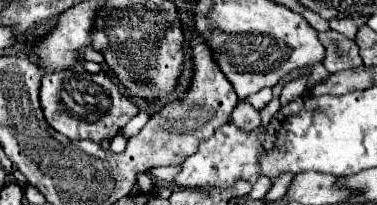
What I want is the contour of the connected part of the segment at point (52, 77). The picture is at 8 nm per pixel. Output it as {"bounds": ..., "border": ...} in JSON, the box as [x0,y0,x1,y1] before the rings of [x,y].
{"bounds":[40,69,138,143],"border":[[[66,69],[60,73],[46,73],[40,83],[40,107],[44,119],[52,129],[66,135],[68,139],[90,139],[94,143],[102,143],[104,139],[112,141],[118,129],[122,129],[134,115],[138,115],[138,105],[132,99],[126,99],[120,93],[120,87],[106,77],[104,73],[88,73],[84,69]]]}

